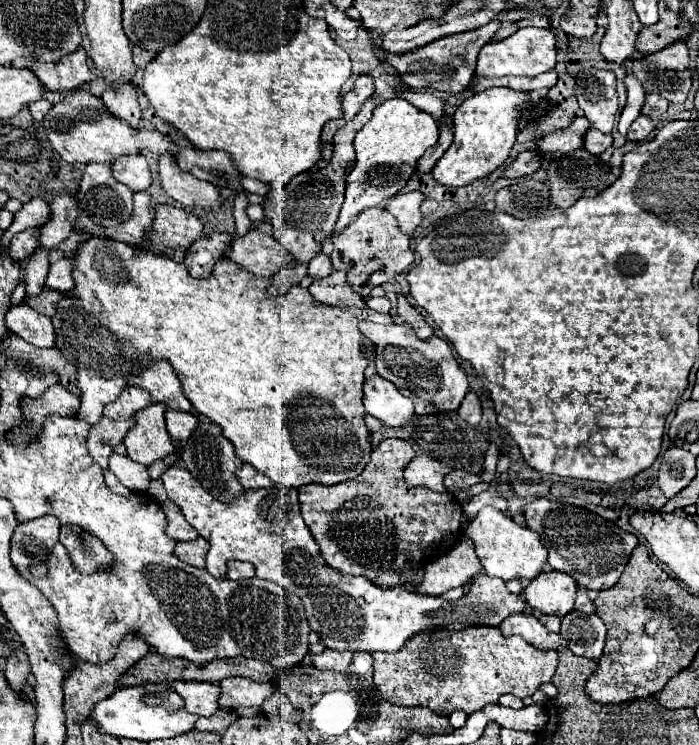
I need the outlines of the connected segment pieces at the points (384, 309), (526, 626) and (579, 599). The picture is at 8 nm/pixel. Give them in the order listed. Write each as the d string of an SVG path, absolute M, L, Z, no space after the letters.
M370 297L370 299L366 299L366 305L378 313L390 313L390 309L392 309L392 303L388 297Z
M524 613L510 615L506 619L506 623L500 625L500 631L502 631L504 637L520 635L530 645L534 645L538 649L560 649L560 647L566 647L564 637L560 633L548 631L534 615L524 615Z
M581 587L577 592L574 607L576 610L586 614L594 613L594 609L596 609L596 605L594 605L594 603L592 603L592 601L587 596L587 590Z

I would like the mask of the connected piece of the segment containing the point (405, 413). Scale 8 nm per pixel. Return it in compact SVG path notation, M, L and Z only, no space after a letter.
M380 375L368 377L364 381L362 403L366 407L366 413L384 425L400 427L414 417L414 403Z

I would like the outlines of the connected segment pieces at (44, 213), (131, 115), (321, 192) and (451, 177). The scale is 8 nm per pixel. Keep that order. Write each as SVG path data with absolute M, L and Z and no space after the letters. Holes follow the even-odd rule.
M32 197L32 201L24 203L24 207L14 215L14 223L4 231L2 243L10 243L10 239L28 229L28 227L42 227L50 221L50 205L42 197Z
M132 83L110 85L102 93L102 101L106 103L108 111L112 111L116 117L132 123L132 127L138 127L138 121L142 117L142 111L138 109L136 87Z
M370 97L368 101L362 103L358 115L352 121L348 121L342 129L336 131L334 157L324 169L300 173L284 189L286 197L288 197L286 209L284 209L282 219L280 217L272 219L272 225L274 225L274 237L294 257L294 263L308 263L314 255L318 255L322 251L322 243L330 237L330 233L334 233L334 225L338 221L338 213L340 213L340 207L344 201L346 177L348 177L348 171L352 171L356 165L352 141L354 141L354 135L360 131L360 127L370 121L374 107L376 107L376 101L374 101L374 97ZM362 115L364 115L364 123L362 123Z
M492 87L482 93L476 93L468 97L454 113L454 141L448 147L448 151L442 155L442 159L432 169L432 177L438 183L448 185L462 185L472 183L476 179L482 179L496 171L510 155L510 149L516 141L516 105L528 99L530 93L514 91L506 87Z

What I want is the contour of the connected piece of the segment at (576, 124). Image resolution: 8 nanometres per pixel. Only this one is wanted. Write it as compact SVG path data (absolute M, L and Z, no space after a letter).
M578 115L568 129L560 131L560 133L552 133L546 135L544 139L538 141L538 153L542 155L566 155L570 151L576 151L582 147L584 143L584 133L590 129L590 121L584 115Z

